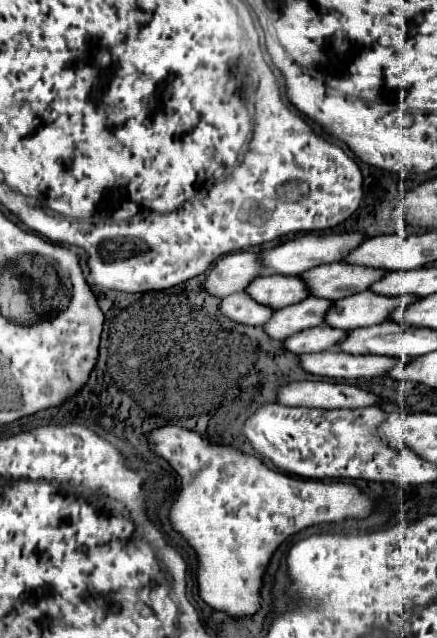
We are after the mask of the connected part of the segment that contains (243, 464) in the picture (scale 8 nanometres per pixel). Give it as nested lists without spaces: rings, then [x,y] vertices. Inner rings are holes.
[[[180,426],[158,428],[150,434],[150,444],[158,456],[170,462],[182,480],[182,490],[170,510],[170,522],[194,546],[200,558],[200,596],[214,610],[224,610],[236,618],[258,612],[260,580],[282,540],[312,524],[338,522],[344,518],[364,518],[374,508],[372,500],[366,498],[354,484],[341,480],[304,479],[274,472],[254,456],[244,456],[240,450],[230,446],[210,444],[200,434]]]

